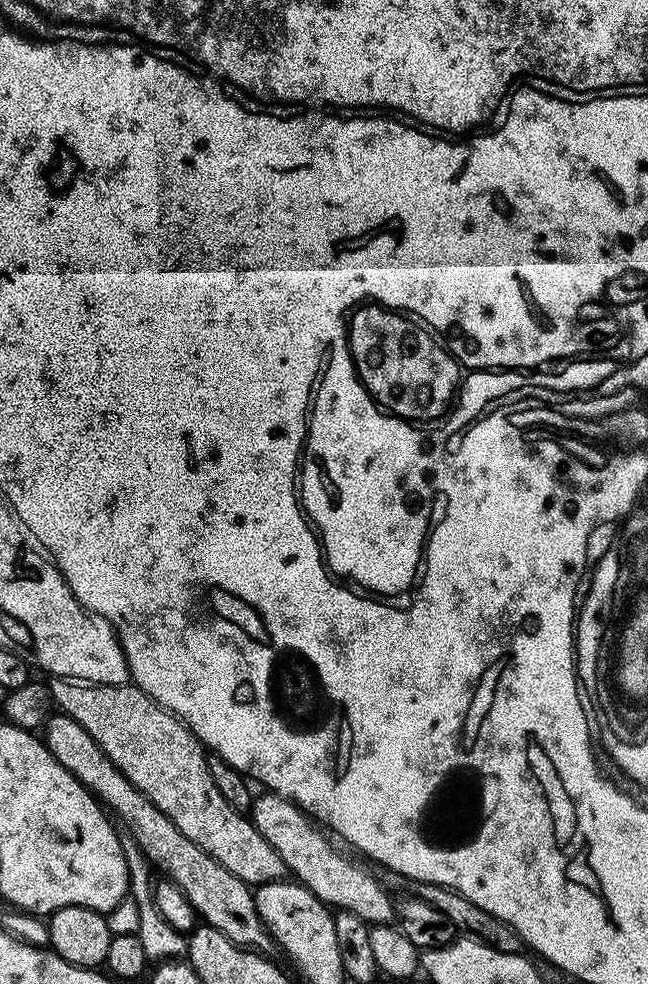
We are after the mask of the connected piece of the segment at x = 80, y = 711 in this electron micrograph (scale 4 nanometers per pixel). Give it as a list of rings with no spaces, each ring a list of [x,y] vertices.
[[[56,678],[50,687],[53,705],[63,715],[74,717],[120,767],[124,777],[146,794],[194,846],[202,846],[214,862],[226,866],[230,874],[249,886],[285,879],[286,869],[282,858],[278,858],[278,850],[258,834],[245,813],[236,811],[222,798],[218,786],[214,786],[214,778],[210,778],[205,749],[167,708],[161,708],[131,683],[85,686],[67,678]]]

